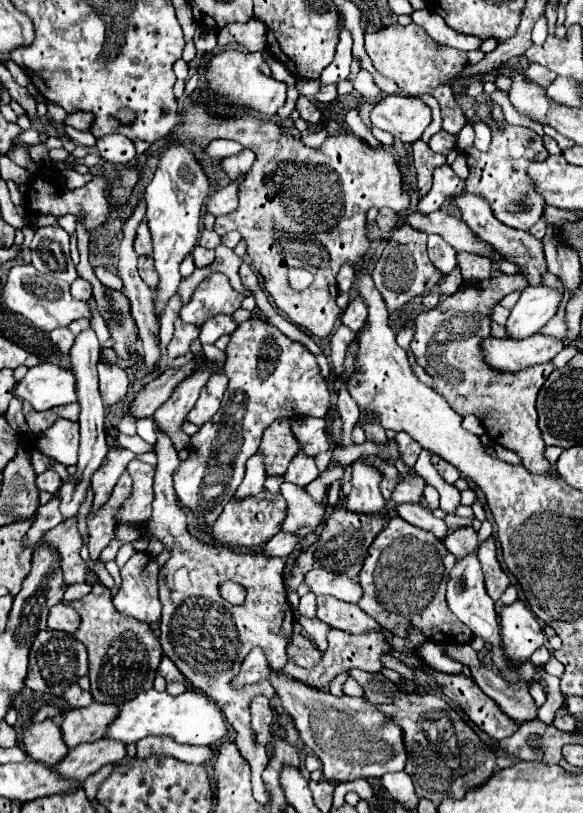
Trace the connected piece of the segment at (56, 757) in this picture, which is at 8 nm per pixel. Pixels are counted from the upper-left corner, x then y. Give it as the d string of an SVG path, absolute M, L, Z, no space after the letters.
M28 717L22 723L22 749L28 753L32 761L40 761L48 767L56 767L68 753L68 747L62 739L60 725L52 719L44 719L40 723Z

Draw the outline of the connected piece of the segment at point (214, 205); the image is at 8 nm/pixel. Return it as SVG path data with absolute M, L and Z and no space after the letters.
M218 189L206 199L206 211L212 215L226 215L230 209L236 209L236 189Z

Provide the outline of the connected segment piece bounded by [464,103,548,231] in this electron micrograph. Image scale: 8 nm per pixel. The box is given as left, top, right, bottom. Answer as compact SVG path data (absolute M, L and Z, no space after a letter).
M480 103L476 107L476 117L490 127L492 143L490 143L488 151L478 151L474 147L468 147L464 151L468 165L470 165L470 175L466 177L466 191L472 191L472 193L488 199L492 213L498 217L500 223L514 227L514 229L528 231L544 215L544 207L546 207L544 197L540 193L536 193L534 181L528 177L528 165L532 161L548 159L548 151L546 151L542 139L532 129L514 127L508 123L498 127L492 117L492 111L486 103Z

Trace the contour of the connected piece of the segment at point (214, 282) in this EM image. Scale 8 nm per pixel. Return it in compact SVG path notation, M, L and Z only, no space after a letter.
M210 273L194 291L190 303L182 307L182 321L200 327L206 319L218 313L232 315L236 309L240 309L242 301L244 295L232 289L224 273Z

